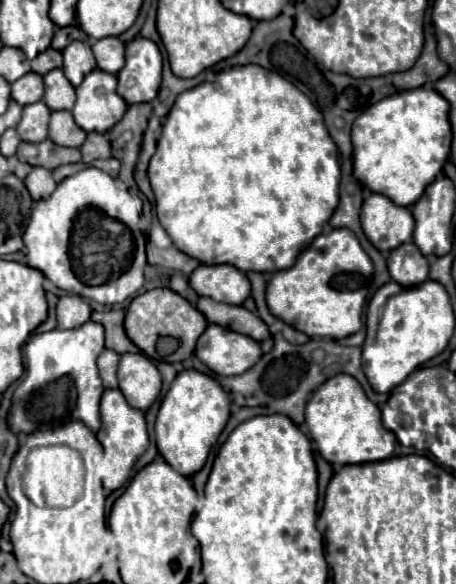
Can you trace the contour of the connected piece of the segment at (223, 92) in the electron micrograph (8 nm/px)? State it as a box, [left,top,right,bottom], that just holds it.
[148,64,340,272]

